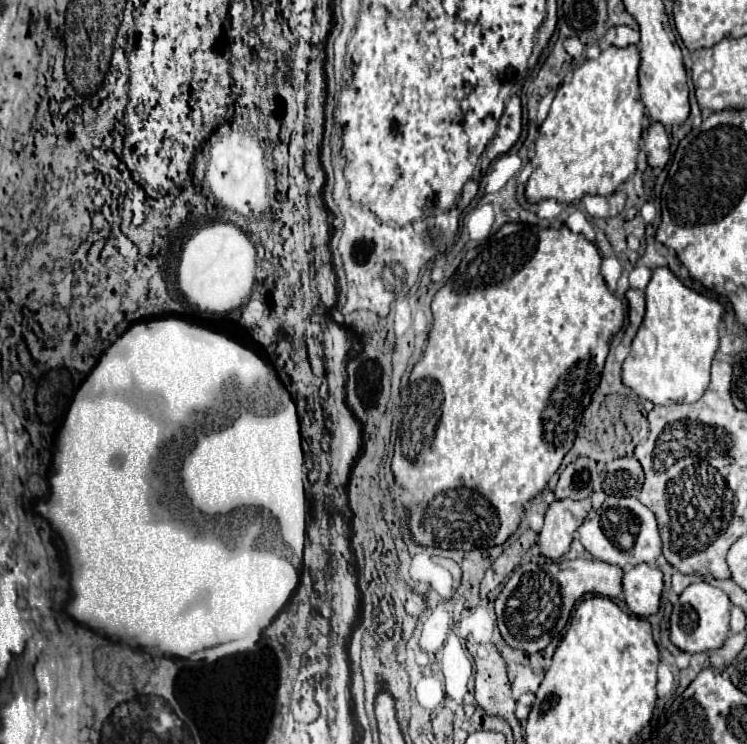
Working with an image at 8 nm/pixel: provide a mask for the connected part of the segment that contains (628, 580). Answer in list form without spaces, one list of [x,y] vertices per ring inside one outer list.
[[[634,565],[624,573],[624,595],[632,613],[638,617],[650,617],[660,609],[660,597],[664,589],[662,571],[652,565]]]

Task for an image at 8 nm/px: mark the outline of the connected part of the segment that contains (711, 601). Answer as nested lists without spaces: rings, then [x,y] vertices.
[[[692,583],[690,587],[686,587],[686,591],[680,595],[680,603],[672,613],[672,623],[670,623],[670,631],[672,631],[672,643],[688,653],[700,653],[700,651],[712,651],[712,649],[720,649],[724,639],[730,633],[728,621],[730,621],[730,599],[728,595],[706,583]]]

